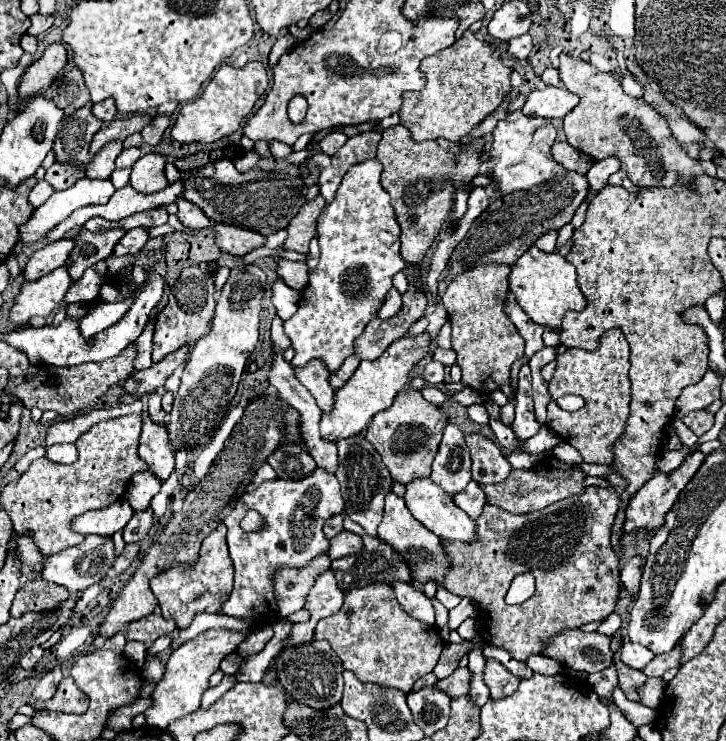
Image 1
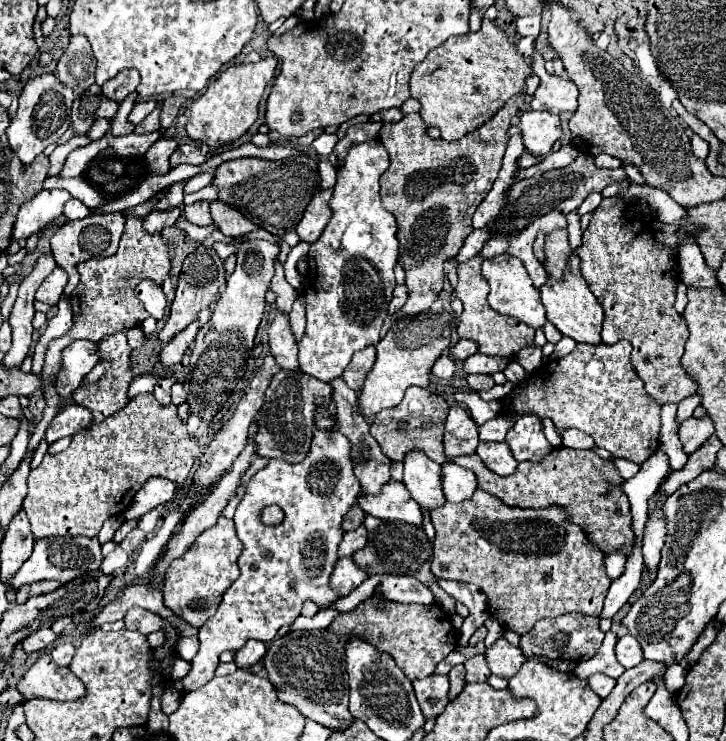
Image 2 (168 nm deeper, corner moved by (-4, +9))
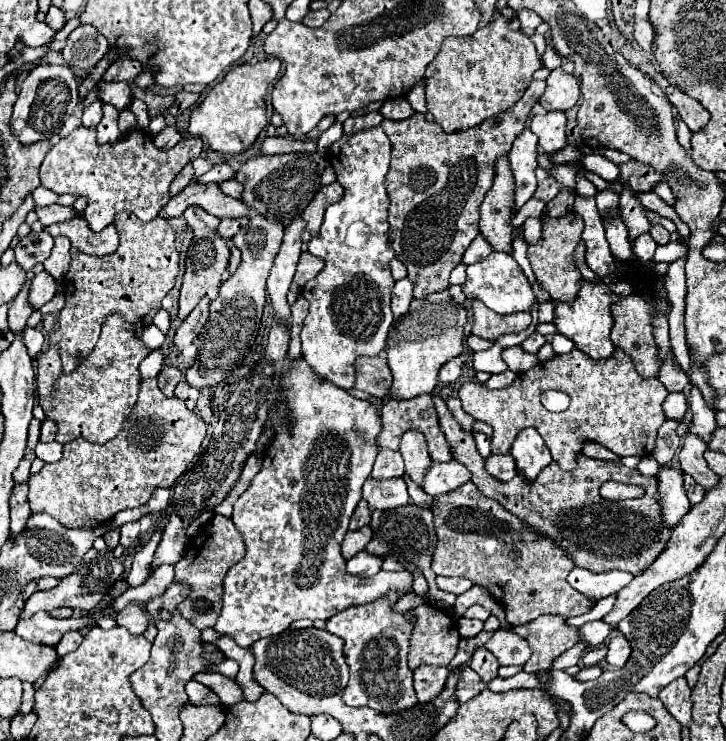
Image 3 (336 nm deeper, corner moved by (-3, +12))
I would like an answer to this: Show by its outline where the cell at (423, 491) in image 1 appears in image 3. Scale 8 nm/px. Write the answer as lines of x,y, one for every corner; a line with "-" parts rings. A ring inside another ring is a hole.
407,430
401,436
399,452
403,454
403,460
405,460
405,472
411,476
413,482
417,482
421,486
423,474
427,472
427,468
431,464
425,436
419,430

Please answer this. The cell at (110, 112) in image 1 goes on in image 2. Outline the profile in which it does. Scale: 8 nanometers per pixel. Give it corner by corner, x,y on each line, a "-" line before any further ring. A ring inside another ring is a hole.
132,69
120,71
120,75
114,75
110,81
106,81
102,85
102,93
108,99
112,99
112,101
122,103
124,97
130,95
130,93
134,93
136,87
138,87
138,83
140,83
140,75
136,75
136,73
138,71
132,71

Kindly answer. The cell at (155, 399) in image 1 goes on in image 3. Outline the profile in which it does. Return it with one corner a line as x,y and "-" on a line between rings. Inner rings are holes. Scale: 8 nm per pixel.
165,366
165,368
159,372
157,380
159,380
159,390
161,390
165,396
173,396
173,390
175,390
177,382
181,380
181,370
175,368
175,366

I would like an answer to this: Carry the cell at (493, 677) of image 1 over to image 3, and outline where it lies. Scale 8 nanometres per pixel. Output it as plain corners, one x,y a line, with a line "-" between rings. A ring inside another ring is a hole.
497,630
491,640
485,644
489,652
495,654
501,666
519,664
523,666
531,658
531,648
527,640
517,636
513,630

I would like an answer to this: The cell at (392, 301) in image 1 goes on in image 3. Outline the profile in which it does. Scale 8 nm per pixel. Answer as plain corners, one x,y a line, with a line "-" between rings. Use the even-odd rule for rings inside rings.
409,278
397,280
393,286
393,296
391,296
391,310
393,316
399,318
409,310
409,304
413,300
413,284

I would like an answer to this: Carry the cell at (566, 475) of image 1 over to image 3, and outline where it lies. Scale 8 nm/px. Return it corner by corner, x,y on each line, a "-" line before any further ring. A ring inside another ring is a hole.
433,396
435,410
439,414
439,424
447,442
451,446
453,458
467,466
471,472
471,480
487,498
497,500
505,510
515,514
519,520
527,524
533,532
547,536
563,552
575,560
577,566
587,568
591,572
609,572
623,570
633,576
643,574
663,552
667,546
673,526
663,522
659,494
657,494
657,478
641,476
637,470
623,466
621,462
601,462
587,456
579,456
579,464
573,472
565,472
559,464
549,464
541,470
539,478
533,484
527,484
523,476
515,476
511,482
499,482
489,472
485,472
485,460
475,448
473,432
463,432
457,420
447,412
445,400
441,396
-
603,482
623,482
623,484
641,484
647,494
637,500
619,500
611,502
599,494

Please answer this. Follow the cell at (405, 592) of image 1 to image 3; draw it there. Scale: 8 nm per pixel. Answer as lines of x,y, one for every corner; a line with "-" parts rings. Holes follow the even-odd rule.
303,358
299,360
293,360
291,366
287,368
287,372
283,374
283,380
281,380
281,394
277,398
277,404
271,412
271,420
273,420
273,426
275,426
275,436
271,440
271,444
267,446
267,450
263,452
263,468
261,472
253,478
251,486
239,496
239,500
233,504
233,516
231,520
235,522
235,528
243,534
245,538
245,544
247,544
247,554
241,562
237,562
225,576
225,592
223,592
223,610
221,610
221,616
215,624
215,630
221,632
221,634
229,634
235,638
235,642
241,646
241,648
249,648
253,642
257,642
259,638
267,638
267,636
275,636
275,634
281,634
285,632
291,622
295,620
301,620
301,618
309,618
309,620
329,620
331,616
335,616
337,612
345,610
345,608
351,608
351,606
359,606
359,604
371,604
375,602
377,598
385,596
389,590
405,590
413,584
413,576
411,572
377,572
375,576
351,576
345,568
345,560
341,556
341,540
343,540
343,534
347,532
347,526
349,526
349,520
353,516
353,510
357,508
359,500
361,500
361,488
363,488
363,482
371,476
371,470
373,470
373,462
377,458
377,452
379,452
379,444
377,444
377,438
379,438
379,432
381,432
381,424
379,422
379,412
375,410
375,406
369,402
369,400
359,400
355,396
351,396
349,392
341,390
339,386
331,384
329,380
325,382
315,370
311,370
311,366
307,362
303,362

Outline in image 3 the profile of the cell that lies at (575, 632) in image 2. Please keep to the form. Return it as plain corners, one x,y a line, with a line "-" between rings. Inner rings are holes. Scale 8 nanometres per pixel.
539,616
535,622
515,626
513,630
525,638
533,650
533,656
523,666
525,672
551,670
553,660
577,644
577,628
569,626
563,616

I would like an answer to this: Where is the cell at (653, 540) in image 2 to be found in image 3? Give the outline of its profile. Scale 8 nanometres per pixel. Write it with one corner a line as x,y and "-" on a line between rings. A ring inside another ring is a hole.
663,468
659,474
659,504
661,504
661,510
665,512
663,520
669,524
677,524
691,508
691,504
685,496
685,488
683,488
683,476
685,476
685,472
681,468

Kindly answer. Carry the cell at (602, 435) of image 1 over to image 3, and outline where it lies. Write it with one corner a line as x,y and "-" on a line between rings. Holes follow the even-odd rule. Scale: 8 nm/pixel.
573,348
569,354
547,360
543,364
543,376
541,372
537,376
539,378
535,378
533,366
501,390
489,390
479,382
465,382
459,388
463,410
493,428
491,454
509,454
515,436
523,428
533,426
563,470
575,468
577,456
583,454
585,440
597,442
619,456
651,456
657,430
665,422
661,404
669,392
657,378
643,378
637,374
633,360
623,350
617,348
607,360
591,360
585,352
-
551,388
561,390
571,398
565,412
555,414
541,404
541,394

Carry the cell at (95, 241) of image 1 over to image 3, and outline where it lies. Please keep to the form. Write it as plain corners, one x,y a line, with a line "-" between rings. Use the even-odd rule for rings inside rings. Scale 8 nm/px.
71,218
65,222
57,222
45,228
51,236
67,236
71,240
71,244
85,254
93,254
93,256
105,256
105,254
113,254
117,244
119,244
119,234
115,230
115,226
107,226
103,232
93,232
87,224
87,220
83,218

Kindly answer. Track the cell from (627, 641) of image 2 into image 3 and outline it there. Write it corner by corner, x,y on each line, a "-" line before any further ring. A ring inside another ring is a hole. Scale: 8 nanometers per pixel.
623,634
615,636
609,640
609,646
607,646
607,662
615,668
623,668
625,662
629,660
629,654
631,654
631,648
629,648
629,642
625,640

